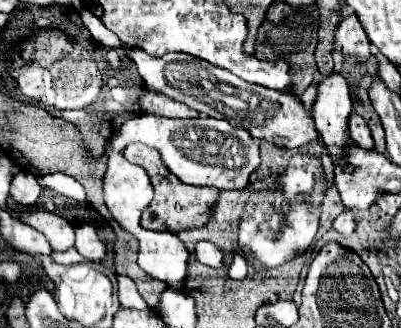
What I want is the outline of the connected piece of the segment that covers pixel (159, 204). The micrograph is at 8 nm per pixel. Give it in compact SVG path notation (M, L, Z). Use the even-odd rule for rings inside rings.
M131 143L123 149L123 157L131 163L141 165L143 169L147 169L149 177L151 177L151 185L155 189L155 197L153 201L147 205L147 209L141 215L141 225L145 229L153 229L153 231L171 231L177 233L181 229L187 227L201 227L207 223L207 219L211 217L211 207L217 201L217 189L213 187L193 187L193 185L185 185L181 183L161 161L159 151L143 145L143 143Z

